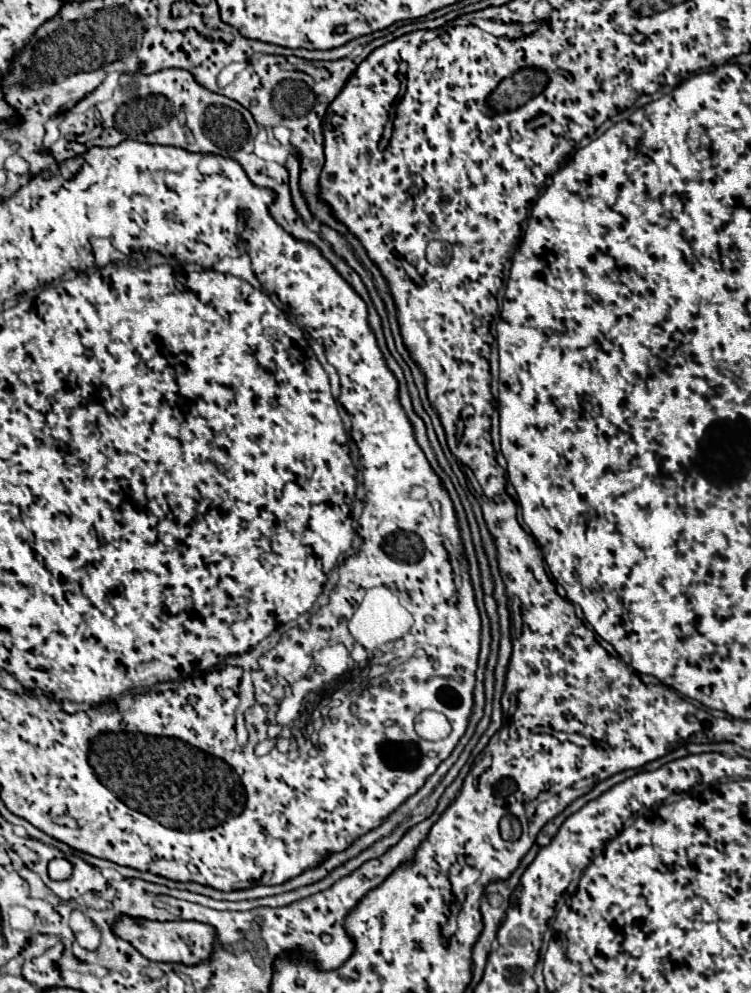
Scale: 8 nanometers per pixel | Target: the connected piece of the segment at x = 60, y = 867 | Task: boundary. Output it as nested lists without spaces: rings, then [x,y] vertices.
[[[53,859],[49,861],[49,877],[53,881],[65,881],[71,877],[73,865],[67,859]]]

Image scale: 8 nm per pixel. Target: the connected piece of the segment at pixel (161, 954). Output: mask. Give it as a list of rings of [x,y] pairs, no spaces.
[[[119,917],[113,927],[113,935],[129,941],[135,949],[139,949],[141,955],[145,955],[151,961],[173,961],[173,963],[185,963],[195,965],[211,955],[211,943],[215,941],[215,929],[197,923],[197,921],[145,921],[137,917]]]

